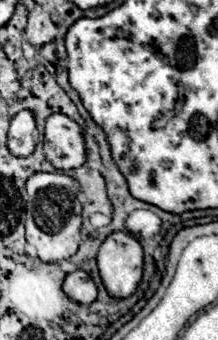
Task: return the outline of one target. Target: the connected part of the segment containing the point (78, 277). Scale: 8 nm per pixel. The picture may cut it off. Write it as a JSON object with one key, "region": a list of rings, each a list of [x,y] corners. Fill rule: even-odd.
{"region":[[[75,270],[75,272],[67,274],[67,278],[63,282],[63,290],[69,298],[73,298],[79,304],[91,304],[97,298],[95,282],[83,270]]]}

